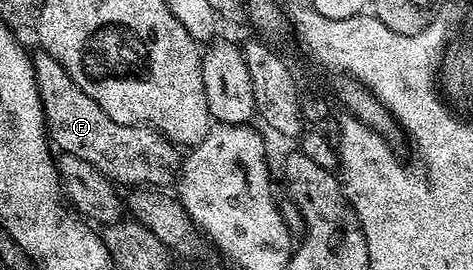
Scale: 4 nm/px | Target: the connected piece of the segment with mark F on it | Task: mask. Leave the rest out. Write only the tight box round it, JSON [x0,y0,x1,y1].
[31,50,183,189]

